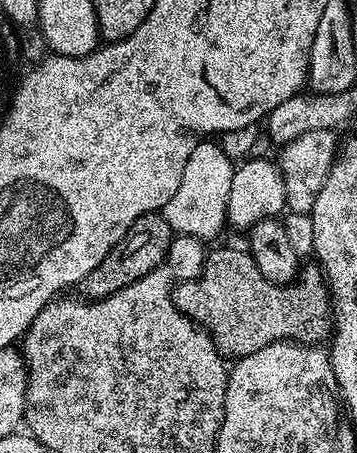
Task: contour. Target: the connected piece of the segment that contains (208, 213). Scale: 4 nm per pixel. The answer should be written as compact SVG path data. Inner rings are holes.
M204 139L197 147L193 147L193 155L189 155L189 163L185 163L185 171L181 171L181 183L177 183L173 199L169 199L169 203L165 203L161 211L172 234L197 237L204 243L210 243L227 225L229 187L233 187L236 171L236 166L231 165L226 151L213 142L214 140Z

